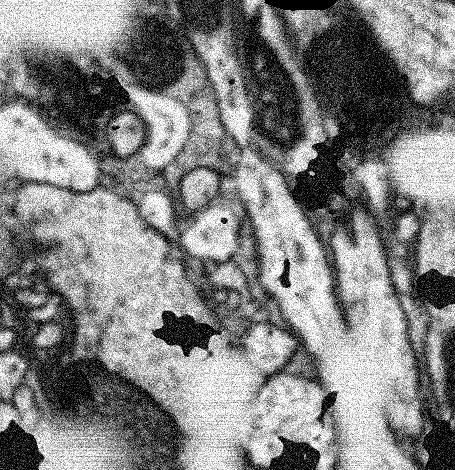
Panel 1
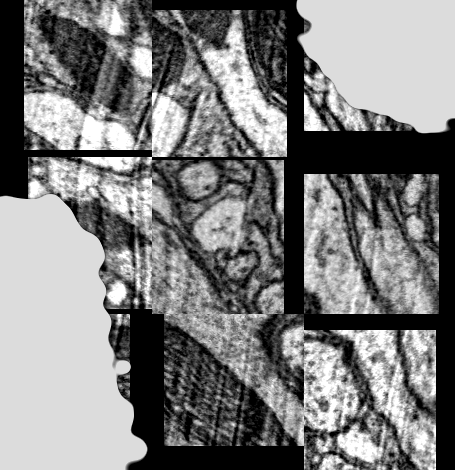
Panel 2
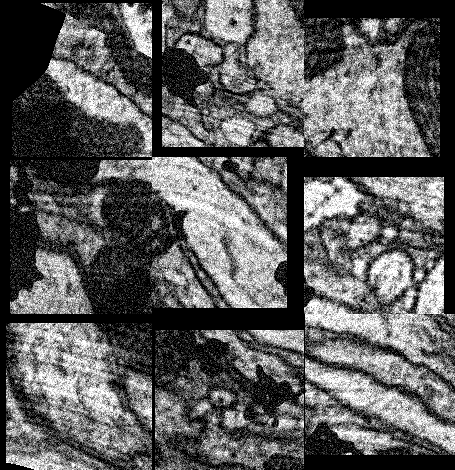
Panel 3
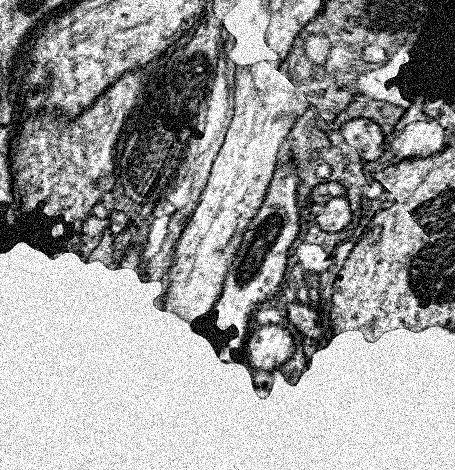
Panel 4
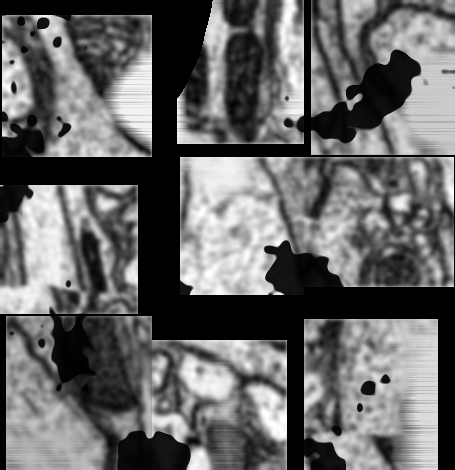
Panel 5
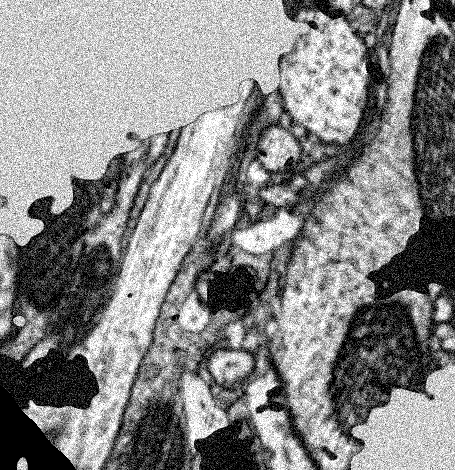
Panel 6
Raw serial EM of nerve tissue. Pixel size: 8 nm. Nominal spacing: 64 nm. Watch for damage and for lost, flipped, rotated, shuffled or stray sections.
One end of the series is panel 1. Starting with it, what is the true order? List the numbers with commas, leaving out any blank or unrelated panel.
1, 2, 3, 6, 5, 4

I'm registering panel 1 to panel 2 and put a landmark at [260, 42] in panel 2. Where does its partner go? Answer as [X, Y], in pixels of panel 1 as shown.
[252, 53]

